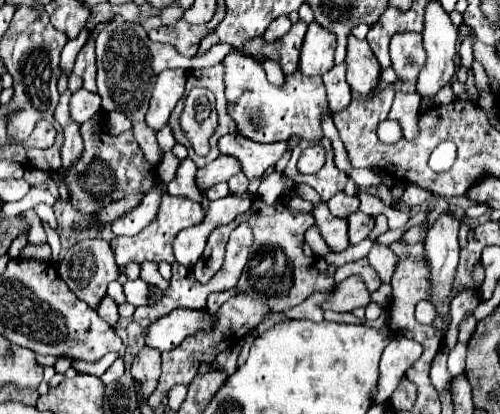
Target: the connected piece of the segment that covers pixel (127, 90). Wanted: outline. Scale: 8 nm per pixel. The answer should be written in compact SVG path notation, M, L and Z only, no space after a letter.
M116 17L116 21L112 21L112 25L108 25L96 37L96 59L98 59L98 93L102 97L102 105L106 109L120 109L132 119L134 123L132 131L138 145L144 151L146 161L152 167L156 167L162 161L164 151L156 141L156 133L152 133L152 129L148 129L142 123L142 111L148 111L152 89L160 71L174 67L190 69L190 59L176 53L172 45L152 41L140 23L130 23L122 17Z

